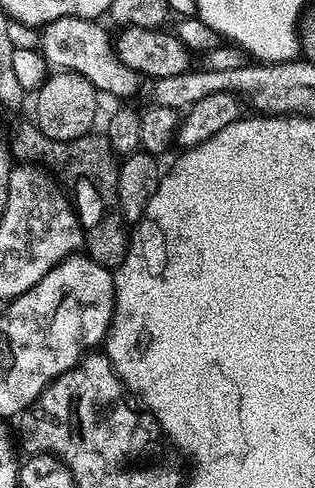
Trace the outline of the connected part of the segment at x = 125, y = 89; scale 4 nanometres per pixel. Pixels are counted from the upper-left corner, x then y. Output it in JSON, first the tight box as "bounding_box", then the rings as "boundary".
{"bounding_box":[39,16,143,96],"boundary":[[[64,16],[44,25],[40,32],[39,48],[48,63],[54,69],[82,75],[98,93],[106,92],[109,96],[133,96],[137,92],[137,87],[143,83],[142,77],[130,66],[125,66],[117,57],[114,41],[111,36],[109,38],[108,30],[96,19]]]}

